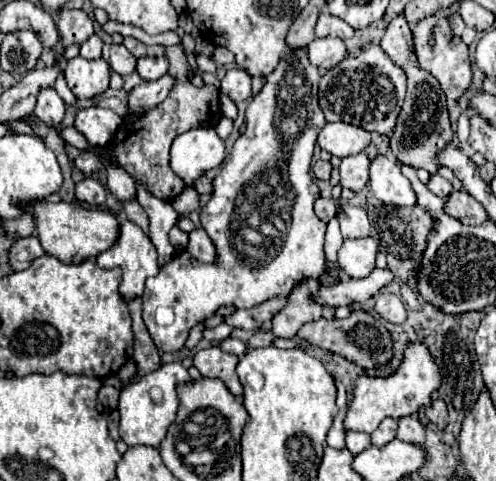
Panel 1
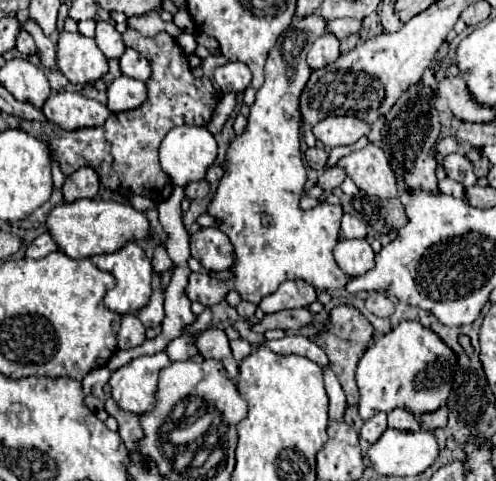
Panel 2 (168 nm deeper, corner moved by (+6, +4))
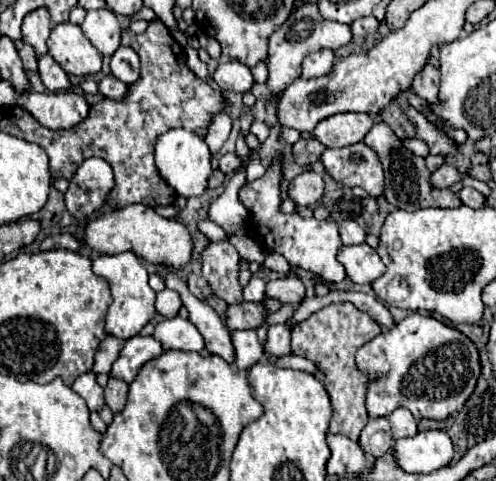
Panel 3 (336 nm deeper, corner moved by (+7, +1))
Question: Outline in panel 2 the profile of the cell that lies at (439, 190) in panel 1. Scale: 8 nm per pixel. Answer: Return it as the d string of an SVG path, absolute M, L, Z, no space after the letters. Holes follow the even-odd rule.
M445 178L445 180L439 182L439 190L441 190L443 194L455 196L455 198L463 198L463 196L465 196L465 186L459 184L459 182L455 182L455 180L449 180L449 178Z

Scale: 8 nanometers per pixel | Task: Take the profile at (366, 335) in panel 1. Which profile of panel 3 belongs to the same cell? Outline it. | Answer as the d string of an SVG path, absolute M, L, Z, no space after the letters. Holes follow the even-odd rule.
M242 303L242 305L230 305L228 307L228 319L226 327L230 331L236 329L258 329L258 327L268 327L266 317L268 309L262 303Z

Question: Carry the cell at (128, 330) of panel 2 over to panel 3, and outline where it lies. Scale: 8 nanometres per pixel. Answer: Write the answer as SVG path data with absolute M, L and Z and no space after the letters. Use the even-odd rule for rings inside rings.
M108 335L96 353L96 363L94 363L94 373L110 373L112 363L116 361L116 355L120 355L120 347L124 347L124 339Z

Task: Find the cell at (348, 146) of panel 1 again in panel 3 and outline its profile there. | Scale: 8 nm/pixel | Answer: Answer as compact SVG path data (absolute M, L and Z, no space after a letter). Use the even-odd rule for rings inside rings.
M338 113L328 119L322 119L312 135L324 147L348 147L360 143L366 133L372 129L374 121L364 113Z

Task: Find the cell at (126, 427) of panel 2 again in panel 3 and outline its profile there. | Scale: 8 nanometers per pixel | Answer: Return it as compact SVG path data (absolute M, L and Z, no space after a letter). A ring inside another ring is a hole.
M110 377L108 385L104 387L104 395L106 395L106 405L112 409L112 413L120 413L128 399L128 385L120 379Z

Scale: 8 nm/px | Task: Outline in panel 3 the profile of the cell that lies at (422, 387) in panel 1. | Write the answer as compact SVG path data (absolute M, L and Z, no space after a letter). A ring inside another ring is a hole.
M412 313L362 345L356 353L356 365L370 379L366 391L370 419L386 417L398 407L410 409L416 421L422 417L446 419L464 407L480 375L480 359L472 341L460 331L420 313Z

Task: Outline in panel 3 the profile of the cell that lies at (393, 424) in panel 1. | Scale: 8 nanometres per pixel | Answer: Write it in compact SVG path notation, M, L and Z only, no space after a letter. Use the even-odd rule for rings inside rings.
M386 417L370 419L368 425L362 429L358 443L366 453L370 453L374 457L382 457L394 445L388 419Z

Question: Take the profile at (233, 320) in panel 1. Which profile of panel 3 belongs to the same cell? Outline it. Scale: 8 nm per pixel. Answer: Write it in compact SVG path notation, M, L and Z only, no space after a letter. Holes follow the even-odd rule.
M210 241L202 251L202 273L212 291L226 303L242 303L242 289L238 285L240 255L236 247L224 241Z

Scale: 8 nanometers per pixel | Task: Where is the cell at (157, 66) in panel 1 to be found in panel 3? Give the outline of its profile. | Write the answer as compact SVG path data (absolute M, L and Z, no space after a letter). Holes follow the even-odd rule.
M118 47L118 51L112 55L110 69L112 75L122 83L126 85L136 83L136 79L140 77L140 61L136 51L132 47Z

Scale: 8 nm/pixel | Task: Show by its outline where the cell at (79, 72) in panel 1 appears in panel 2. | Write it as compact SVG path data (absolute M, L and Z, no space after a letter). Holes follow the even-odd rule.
M63 30L57 40L57 68L71 84L89 84L107 74L107 58L93 38Z

